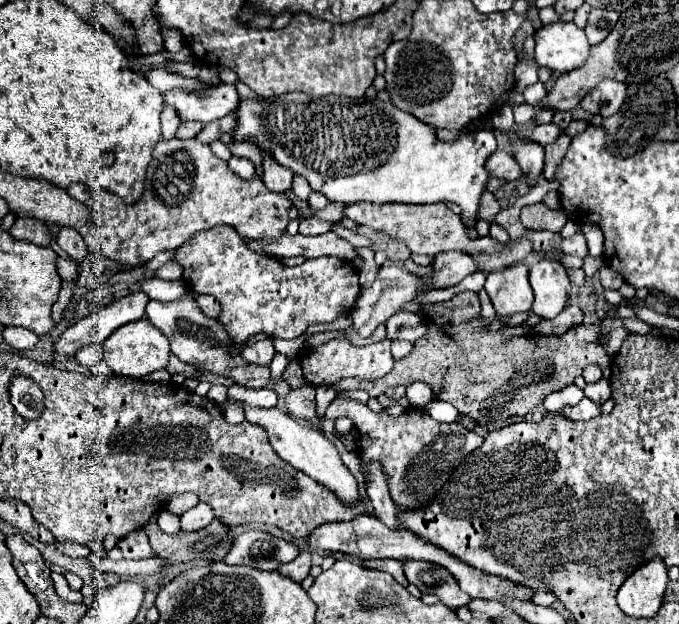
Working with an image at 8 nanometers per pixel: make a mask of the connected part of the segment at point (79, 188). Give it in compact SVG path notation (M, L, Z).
M72 184L72 186L68 188L68 194L70 194L74 200L86 204L88 208L92 208L92 204L96 204L96 202L92 202L90 198L86 200L86 186L82 186L82 184Z

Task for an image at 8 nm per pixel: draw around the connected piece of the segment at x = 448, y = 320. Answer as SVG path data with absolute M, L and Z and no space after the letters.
M460 292L448 302L428 304L422 308L422 316L428 330L414 342L410 356L398 360L390 374L382 380L358 380L346 378L334 384L334 388L366 390L372 398L386 392L390 386L408 386L424 382L432 388L436 400L450 402L458 408L460 416L472 418L478 426L504 420L508 416L526 416L552 392L574 384L576 376L588 364L598 364L602 369L611 365L611 359L598 344L600 328L596 324L580 324L564 332L562 336L514 336L504 338L500 332L492 332L490 322L480 320L480 298L476 292Z

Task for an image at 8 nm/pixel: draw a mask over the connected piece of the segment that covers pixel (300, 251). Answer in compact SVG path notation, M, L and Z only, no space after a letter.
M326 232L320 236L290 236L290 234L282 234L276 242L264 242L264 248L272 254L272 256L304 256L304 258L318 258L318 256L336 256L342 258L346 262L358 258L356 248L338 238L334 232Z

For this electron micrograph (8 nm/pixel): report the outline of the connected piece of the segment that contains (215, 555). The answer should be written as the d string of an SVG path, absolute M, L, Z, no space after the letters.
M155 512L146 522L144 530L150 538L150 546L152 546L152 556L154 558L162 558L170 564L180 564L180 562L192 562L192 560L224 560L224 556L228 554L230 546L232 546L232 538L228 536L228 526L224 526L218 520L212 520L210 526L196 530L196 532L178 532L174 536L164 534L158 528L157 518L158 513Z

